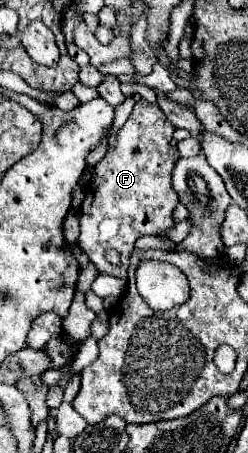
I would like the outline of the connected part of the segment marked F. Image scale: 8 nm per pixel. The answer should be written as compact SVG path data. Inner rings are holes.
M137 101L127 123L119 129L113 149L95 165L95 179L81 205L81 235L77 245L101 273L127 279L133 243L143 235L157 235L175 225L173 209L179 199L171 187L171 173L181 155L169 143L173 131L173 123L167 121L157 105ZM107 249L117 249L121 253L121 267L107 263Z

